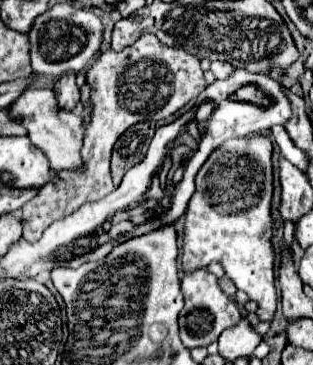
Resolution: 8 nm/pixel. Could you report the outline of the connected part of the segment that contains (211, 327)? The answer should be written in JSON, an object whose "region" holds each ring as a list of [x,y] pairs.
{"region":[[[196,269],[192,273],[186,273],[182,279],[182,291],[184,307],[180,311],[180,337],[188,349],[208,347],[210,343],[218,341],[224,329],[240,323],[242,313],[238,309],[238,303],[220,289],[218,277],[212,275],[208,269]]]}

